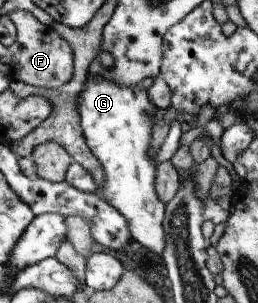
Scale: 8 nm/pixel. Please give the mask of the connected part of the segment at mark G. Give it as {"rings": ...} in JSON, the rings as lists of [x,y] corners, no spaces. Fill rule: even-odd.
{"rings":[[[88,80],[78,98],[80,104],[80,125],[87,146],[99,159],[104,170],[104,187],[100,195],[125,218],[133,240],[151,252],[162,256],[166,247],[166,236],[163,228],[165,205],[159,200],[155,190],[156,166],[150,159],[151,131],[154,127],[156,106],[151,104],[148,94],[139,86],[122,87],[109,80]]]}

